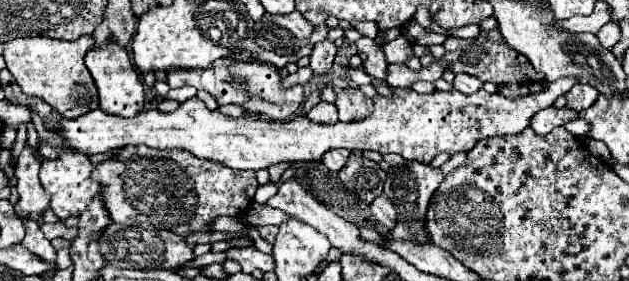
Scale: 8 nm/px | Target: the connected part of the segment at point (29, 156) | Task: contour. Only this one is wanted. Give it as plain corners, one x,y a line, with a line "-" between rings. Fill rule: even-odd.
26,143
24,151
18,155
16,161
16,179
18,179
18,193
20,193
20,201
16,203
16,215
20,219
34,219
38,223
42,223
42,213
48,207
48,193
42,189
38,171
40,171
42,159
36,157
34,149

